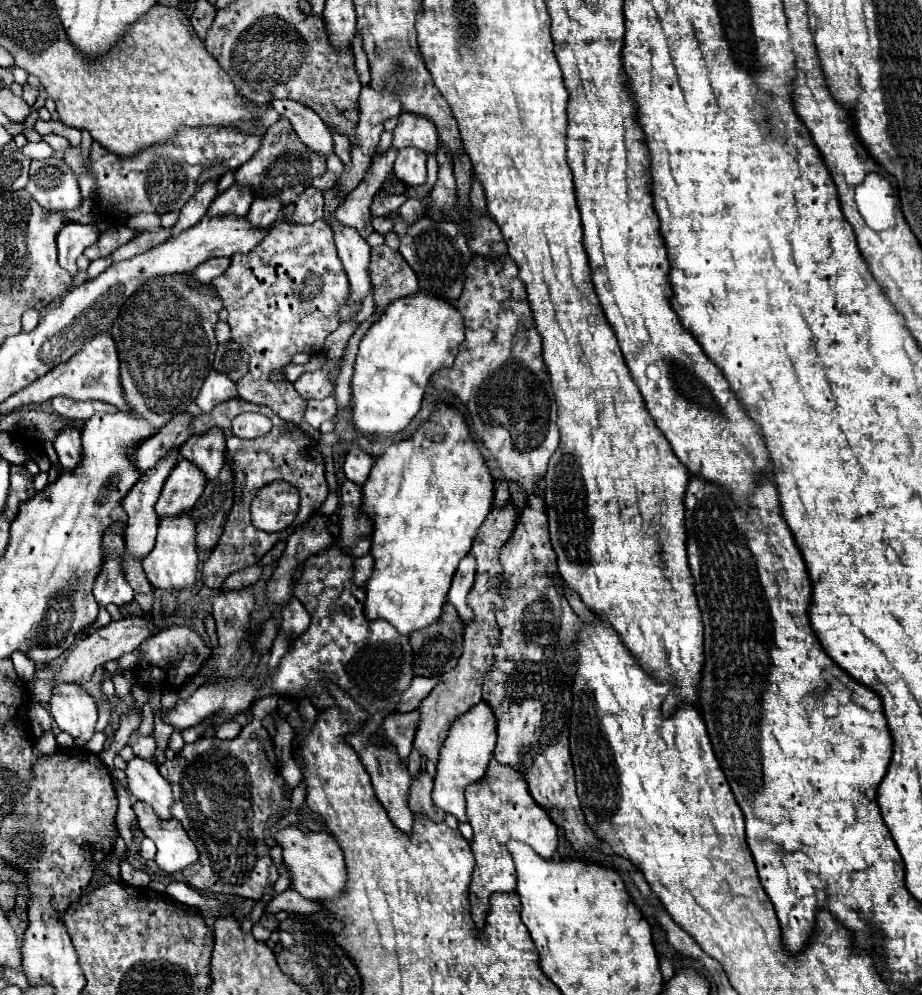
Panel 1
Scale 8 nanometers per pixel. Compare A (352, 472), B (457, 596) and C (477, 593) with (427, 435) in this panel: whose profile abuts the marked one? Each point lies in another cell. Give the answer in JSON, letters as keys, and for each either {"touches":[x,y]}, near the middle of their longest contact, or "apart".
{"A":{"touches":[369,472]},"B":{"touches":[453,576]},"C":{"touches":[477,529]}}

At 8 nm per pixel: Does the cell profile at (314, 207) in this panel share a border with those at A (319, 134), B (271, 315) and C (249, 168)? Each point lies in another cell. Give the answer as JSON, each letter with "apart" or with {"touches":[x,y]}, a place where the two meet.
{"A":"apart","B":{"touches":[302,224]},"C":{"touches":[301,194]}}

